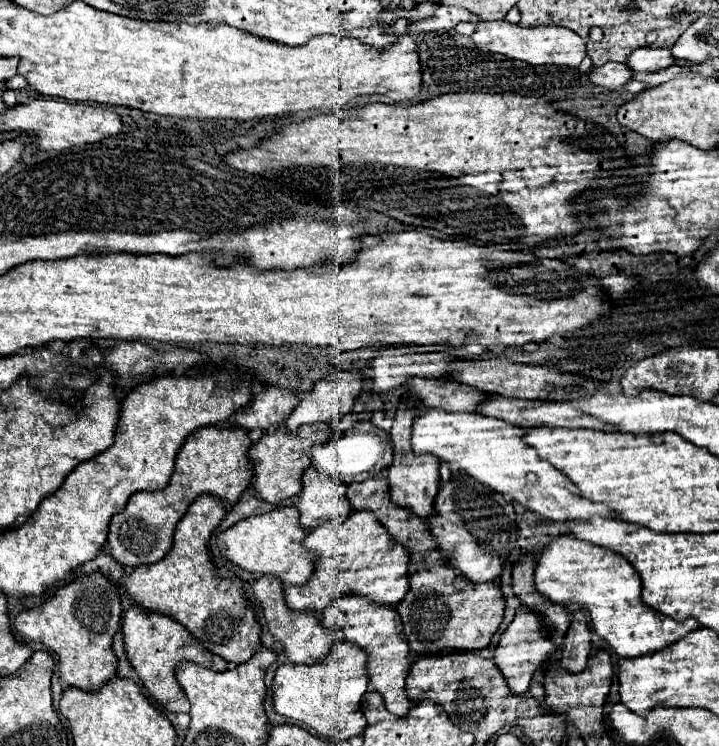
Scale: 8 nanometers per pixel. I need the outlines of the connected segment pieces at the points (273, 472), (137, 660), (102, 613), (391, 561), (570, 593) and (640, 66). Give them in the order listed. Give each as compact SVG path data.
M313 424L313 426L301 426L297 434L279 428L277 432L265 434L259 442L255 442L249 450L249 460L253 462L253 474L255 474L253 476L255 496L271 504L279 504L281 500L297 496L303 490L301 476L311 466L311 448L315 444L327 442L329 436L331 428L323 430L321 424Z
M131 606L125 612L123 622L125 622L125 654L127 654L129 664L141 678L149 696L153 700L157 700L169 712L175 712L175 714L187 712L187 698L175 680L175 668L179 662L183 662L183 660L197 662L215 672L227 670L227 662L223 658L207 652L179 622L175 622L163 614L143 612L139 606Z
M91 574L91 576L77 578L71 584L59 588L57 594L51 600L47 600L41 608L21 612L15 618L15 630L23 640L43 642L57 656L61 684L79 688L83 692L97 692L105 686L105 682L113 678L117 668L117 658L111 650L111 640L113 634L119 630L119 620L121 620L121 600L117 588L109 582L109 578L101 574Z
M367 510L353 512L341 524L325 522L317 526L315 530L307 532L303 546L309 552L317 554L315 572L307 584L285 588L285 604L291 610L323 612L327 606L349 594L373 600L373 604L395 606L409 590L407 550L395 542L389 532L377 522L377 518Z
M569 534L555 536L541 550L535 566L535 588L553 604L579 606L589 612L595 632L623 658L657 652L699 628L693 618L675 622L673 618L645 606L641 600L639 574L623 556Z
M637 48L629 54L627 66L633 72L657 72L673 64L673 56L669 50L655 50L655 48Z

